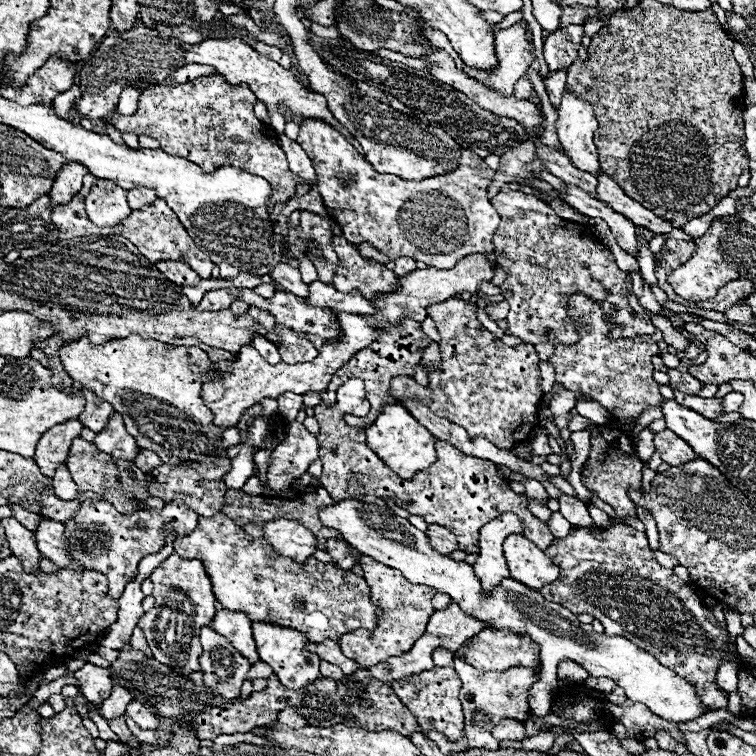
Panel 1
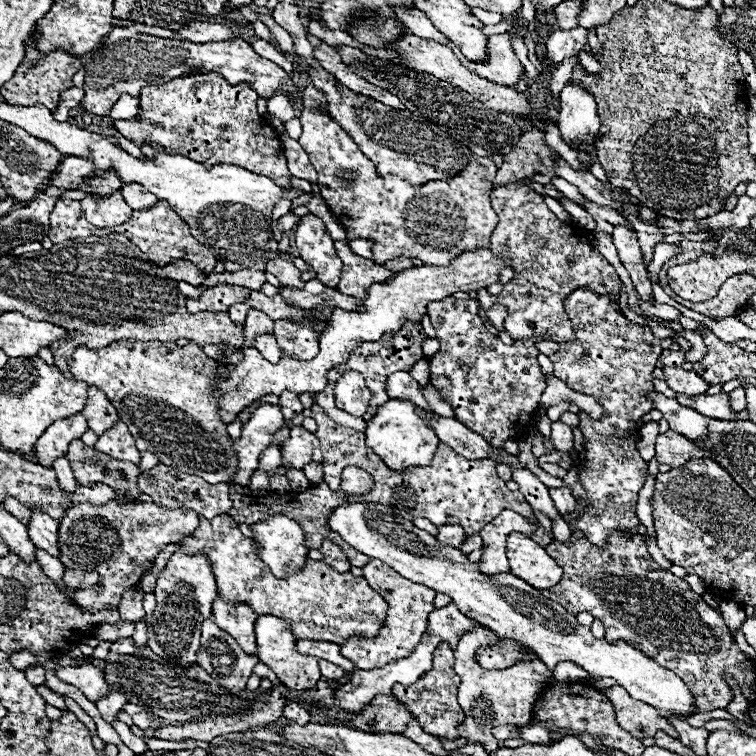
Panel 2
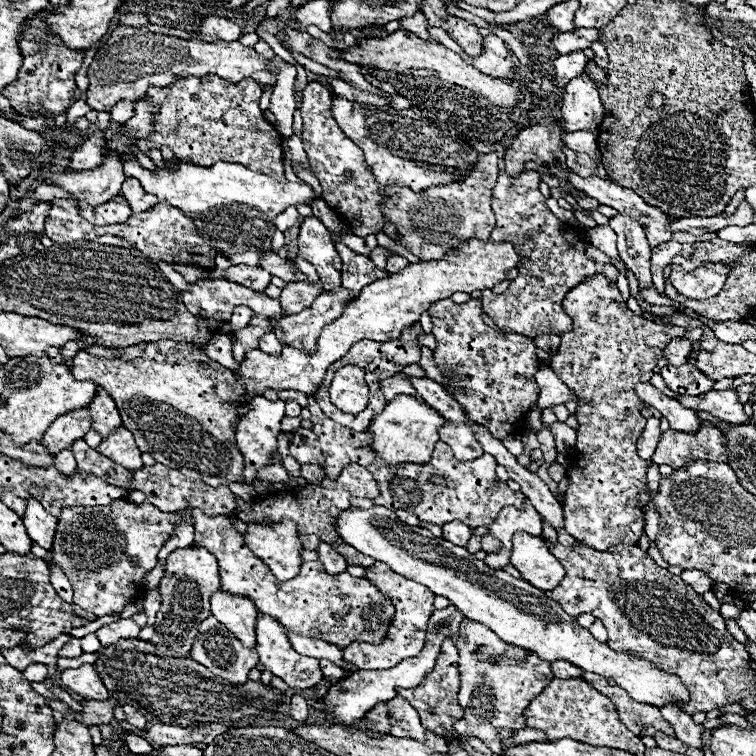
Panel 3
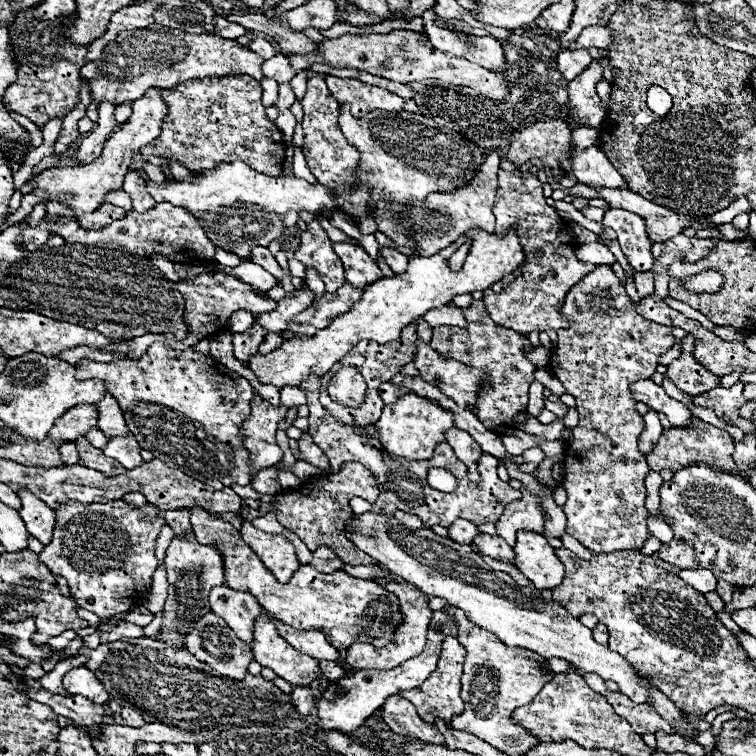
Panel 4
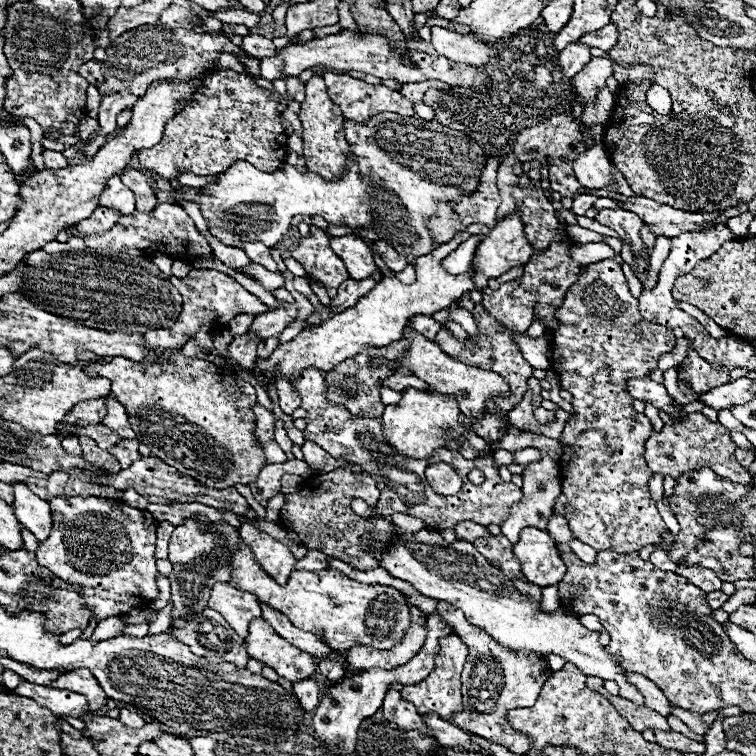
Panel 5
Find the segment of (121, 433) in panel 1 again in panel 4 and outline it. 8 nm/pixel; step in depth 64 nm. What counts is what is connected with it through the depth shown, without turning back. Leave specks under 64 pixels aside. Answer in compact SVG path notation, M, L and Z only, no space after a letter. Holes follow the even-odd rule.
M132 434L126 438L122 438L122 436L110 438L110 444L106 444L106 448L102 448L102 452L106 456L118 460L124 468L134 468L134 464L142 464L140 446Z

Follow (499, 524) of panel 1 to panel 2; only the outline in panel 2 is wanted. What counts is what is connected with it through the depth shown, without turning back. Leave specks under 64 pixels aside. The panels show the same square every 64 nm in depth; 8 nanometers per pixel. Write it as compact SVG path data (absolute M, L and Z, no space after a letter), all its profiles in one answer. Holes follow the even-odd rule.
M504 510L500 516L496 516L490 524L482 528L482 540L484 540L484 554L480 560L480 570L484 574L498 574L498 572L510 572L508 558L506 558L506 538L512 532L526 532L532 536L532 532L538 528L538 520L530 522L528 518L520 516L514 510Z

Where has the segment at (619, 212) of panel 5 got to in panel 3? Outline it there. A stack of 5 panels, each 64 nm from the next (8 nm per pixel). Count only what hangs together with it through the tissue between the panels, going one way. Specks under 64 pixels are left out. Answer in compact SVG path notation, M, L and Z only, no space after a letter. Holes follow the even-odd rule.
M616 214L608 218L608 224L618 236L616 244L618 244L618 254L622 262L636 274L640 286L650 286L652 284L652 274L650 274L652 248L646 242L644 228L626 214Z

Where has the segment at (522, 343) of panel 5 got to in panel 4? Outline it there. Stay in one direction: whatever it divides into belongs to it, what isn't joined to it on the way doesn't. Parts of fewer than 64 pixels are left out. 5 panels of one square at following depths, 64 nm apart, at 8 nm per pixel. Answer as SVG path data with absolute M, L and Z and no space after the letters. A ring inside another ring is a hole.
M534 346L530 352L526 352L528 354L528 360L532 360L532 364L534 366L538 366L538 368L546 368L548 366L548 360L550 360L550 352L548 352L548 348L544 348L544 346Z

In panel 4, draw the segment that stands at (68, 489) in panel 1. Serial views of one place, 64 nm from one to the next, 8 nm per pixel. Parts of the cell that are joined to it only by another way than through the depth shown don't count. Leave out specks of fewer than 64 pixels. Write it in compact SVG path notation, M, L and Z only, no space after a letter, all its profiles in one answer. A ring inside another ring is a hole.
M64 442L60 444L60 454L66 466L72 466L78 462L78 450L76 450L76 442Z

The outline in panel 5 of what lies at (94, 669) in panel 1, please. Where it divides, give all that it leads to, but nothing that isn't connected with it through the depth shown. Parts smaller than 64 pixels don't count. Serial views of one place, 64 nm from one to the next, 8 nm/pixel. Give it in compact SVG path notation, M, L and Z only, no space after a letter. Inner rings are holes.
M74 670L74 672L64 672L60 674L54 682L54 688L62 688L62 690L70 690L70 692L78 692L82 696L86 696L88 700L88 708L90 710L100 710L106 704L106 694L102 692L100 684L94 680L94 676L90 676L90 672L86 670Z

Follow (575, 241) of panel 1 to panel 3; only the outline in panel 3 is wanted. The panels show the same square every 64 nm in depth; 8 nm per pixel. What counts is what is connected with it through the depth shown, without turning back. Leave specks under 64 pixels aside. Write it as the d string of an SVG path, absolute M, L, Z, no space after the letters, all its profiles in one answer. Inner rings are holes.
M534 170L522 172L518 178L511 178L505 173L500 172L496 182L496 188L492 192L492 208L496 214L496 226L492 230L492 240L512 240L518 248L518 254L522 256L522 262L518 264L518 278L514 278L508 286L506 292L502 294L494 294L490 289L482 290L482 308L484 312L494 320L494 324L498 328L502 328L504 332L514 332L514 334L522 334L528 338L536 338L540 334L562 334L570 330L570 316L564 314L562 310L562 300L564 296L570 292L570 288L578 286L580 280L584 280L586 276L592 276L596 272L602 272L604 276L608 276L610 280L616 280L618 270L612 264L604 264L604 262L596 262L590 260L586 256L586 240L582 234L576 232L574 226L560 222L546 206L546 198L540 194L538 190L540 184L540 176Z

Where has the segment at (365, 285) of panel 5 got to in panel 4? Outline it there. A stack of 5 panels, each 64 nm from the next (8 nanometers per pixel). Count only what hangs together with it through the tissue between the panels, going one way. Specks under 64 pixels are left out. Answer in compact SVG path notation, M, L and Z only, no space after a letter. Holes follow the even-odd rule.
M344 284L334 294L326 292L322 298L316 298L316 302L310 308L306 308L298 316L294 316L294 320L290 320L288 330L292 330L292 338L312 336L318 328L324 328L334 316L350 310L352 304L360 300L364 290L366 286L354 288L352 284Z

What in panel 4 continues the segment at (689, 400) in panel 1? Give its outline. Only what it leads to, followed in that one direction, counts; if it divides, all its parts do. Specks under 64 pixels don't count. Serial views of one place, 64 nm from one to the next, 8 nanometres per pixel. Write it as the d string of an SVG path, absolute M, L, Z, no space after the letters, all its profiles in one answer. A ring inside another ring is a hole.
M736 382L730 388L718 386L700 396L694 396L694 404L712 408L720 418L728 416L734 422L734 420L738 420L738 408L746 402L746 398L742 396L742 388L744 388L744 382Z

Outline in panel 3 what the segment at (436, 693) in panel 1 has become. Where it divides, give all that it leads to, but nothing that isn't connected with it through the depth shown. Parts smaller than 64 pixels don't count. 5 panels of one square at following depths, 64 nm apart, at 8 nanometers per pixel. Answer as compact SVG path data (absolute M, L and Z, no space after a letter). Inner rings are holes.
M446 638L442 642L442 650L440 656L436 660L434 672L430 672L430 676L426 676L426 680L422 680L422 684L418 688L410 688L410 690L398 690L398 696L406 698L414 710L420 714L422 718L422 726L430 728L430 732L438 732L440 736L448 738L448 736L456 736L454 732L454 720L460 720L464 716L462 706L458 704L458 690L460 690L460 672L458 672L458 648L456 644Z

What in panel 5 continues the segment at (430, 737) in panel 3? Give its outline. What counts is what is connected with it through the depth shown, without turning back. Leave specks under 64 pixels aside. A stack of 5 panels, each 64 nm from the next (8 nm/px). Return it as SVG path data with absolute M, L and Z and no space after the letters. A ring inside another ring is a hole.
M392 684L390 686L390 690L388 690L386 698L384 698L384 704L382 704L384 718L388 722L398 724L398 728L402 728L402 730L420 730L420 732L432 736L432 732L424 728L422 718L416 712L414 704L410 704L408 700L404 700L400 696L400 690L402 690L402 684Z

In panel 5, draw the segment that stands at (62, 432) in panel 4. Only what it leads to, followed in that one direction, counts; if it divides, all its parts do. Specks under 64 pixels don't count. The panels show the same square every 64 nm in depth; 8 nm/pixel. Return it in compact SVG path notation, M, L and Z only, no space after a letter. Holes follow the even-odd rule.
M98 398L98 400L86 400L76 404L68 416L64 416L62 422L80 422L80 424L98 424L102 422L106 416L106 398Z

